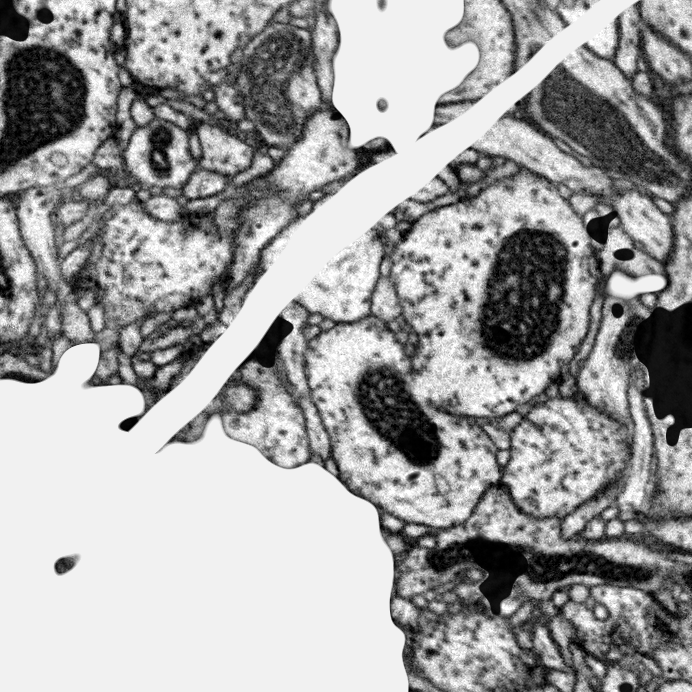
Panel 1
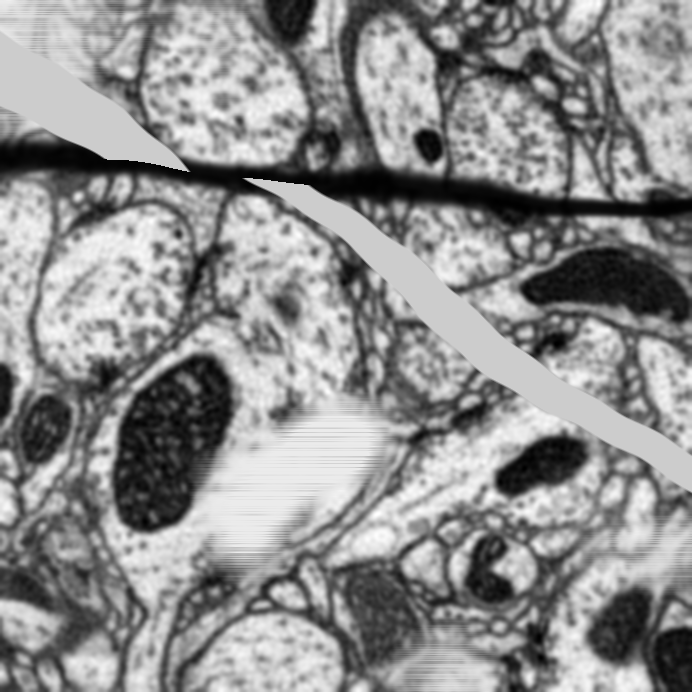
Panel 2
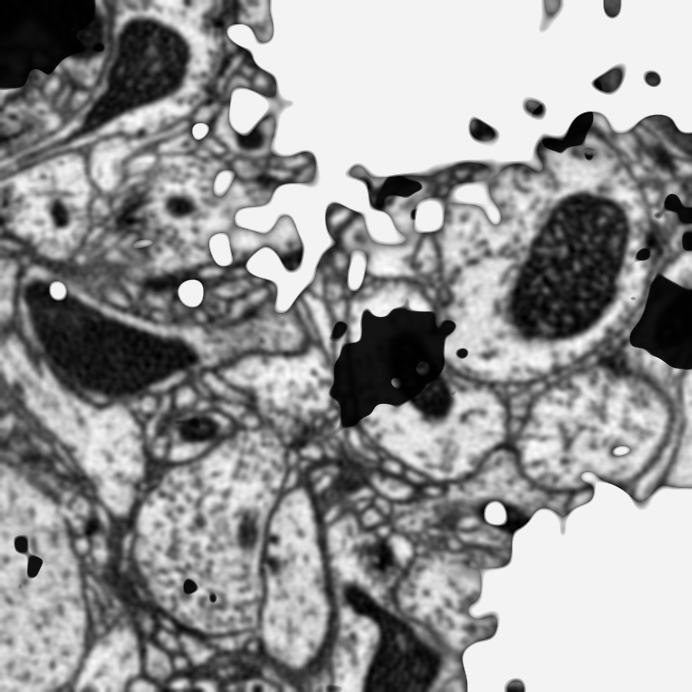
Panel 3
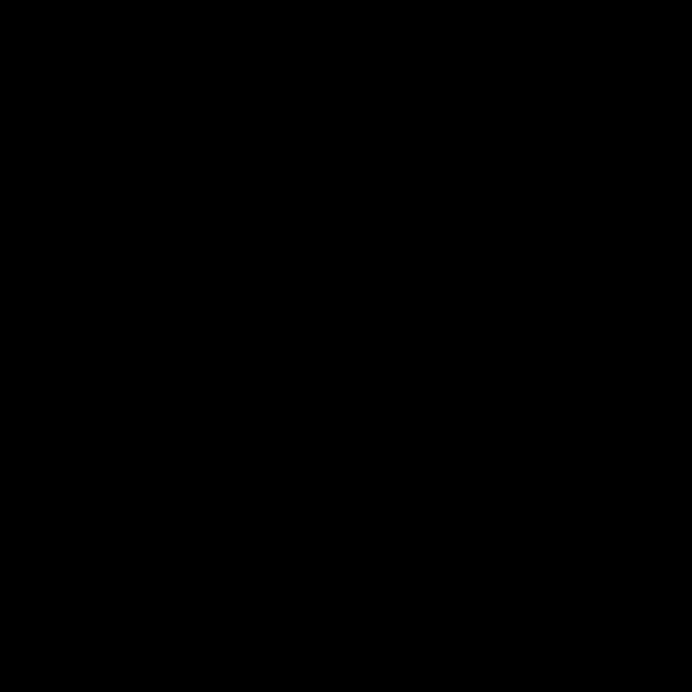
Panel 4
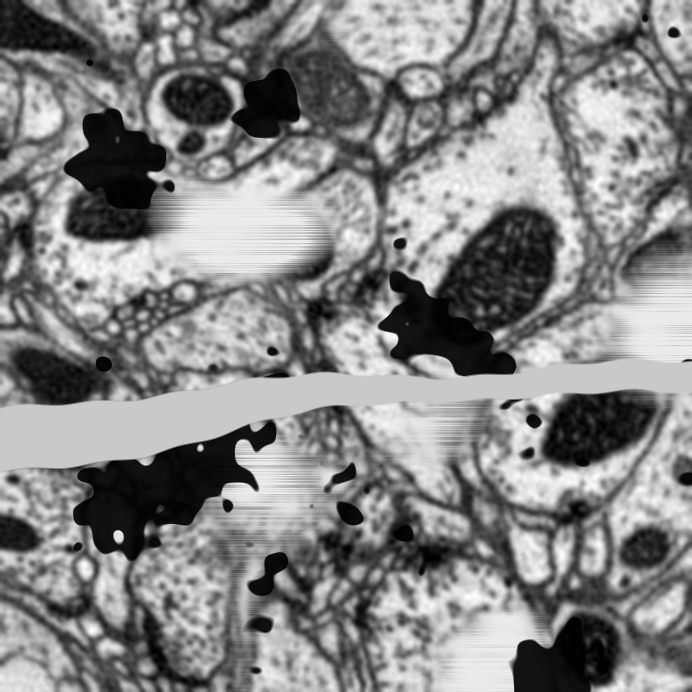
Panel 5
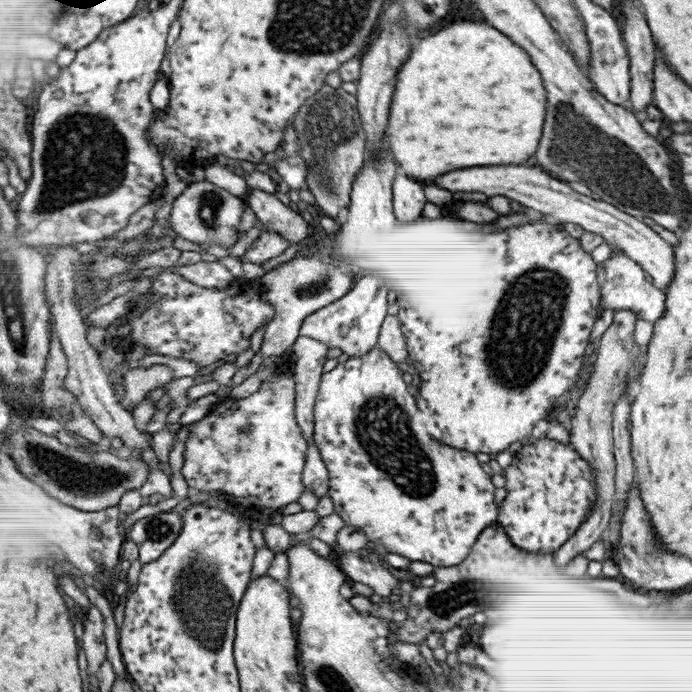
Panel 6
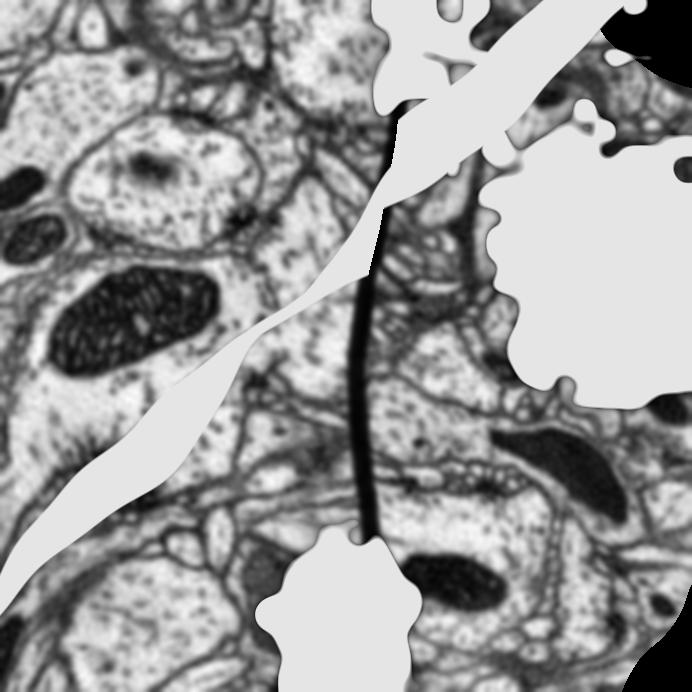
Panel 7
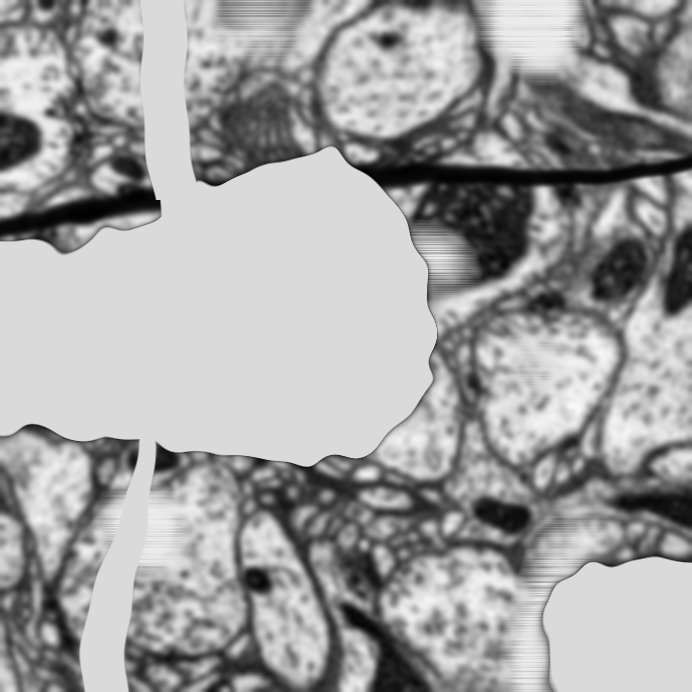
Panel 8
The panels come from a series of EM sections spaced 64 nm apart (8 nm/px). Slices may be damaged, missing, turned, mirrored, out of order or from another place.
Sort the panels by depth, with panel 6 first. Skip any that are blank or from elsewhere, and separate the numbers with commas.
6, 1, 3, 8, 2, 7, 5

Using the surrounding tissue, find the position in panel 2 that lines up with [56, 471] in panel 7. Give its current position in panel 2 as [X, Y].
[190, 596]

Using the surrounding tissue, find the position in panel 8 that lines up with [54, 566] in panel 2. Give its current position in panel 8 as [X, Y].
[594, 153]

